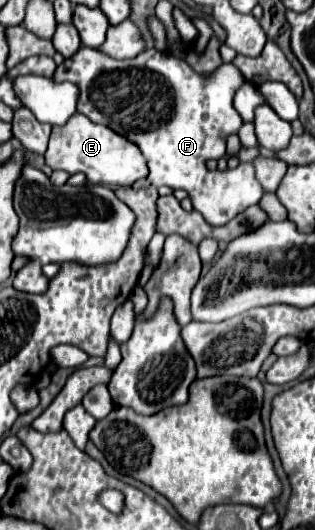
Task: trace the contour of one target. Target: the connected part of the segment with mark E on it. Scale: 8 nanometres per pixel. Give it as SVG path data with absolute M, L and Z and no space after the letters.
M73 114L73 118L67 120L63 126L53 126L49 148L45 154L45 162L53 170L65 170L69 174L83 172L87 176L87 182L91 184L105 184L105 186L131 186L133 182L147 176L147 162L141 154L141 150L127 142L121 134L115 134L107 126L99 126L85 118L83 114Z

